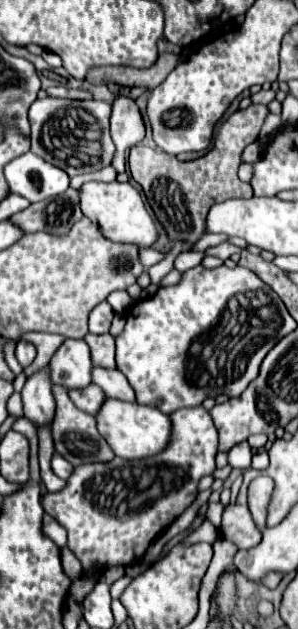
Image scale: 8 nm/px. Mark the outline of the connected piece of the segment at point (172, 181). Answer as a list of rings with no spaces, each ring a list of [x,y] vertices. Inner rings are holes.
[[[250,105],[246,109],[238,109],[222,123],[214,147],[196,161],[180,163],[174,155],[144,145],[136,145],[130,149],[130,173],[134,181],[142,187],[148,203],[152,205],[158,221],[166,227],[168,237],[172,241],[176,239],[182,239],[186,243],[198,241],[204,233],[208,209],[214,203],[252,197],[250,183],[242,183],[236,171],[240,167],[242,149],[258,139],[266,115],[268,115],[266,105]]]

